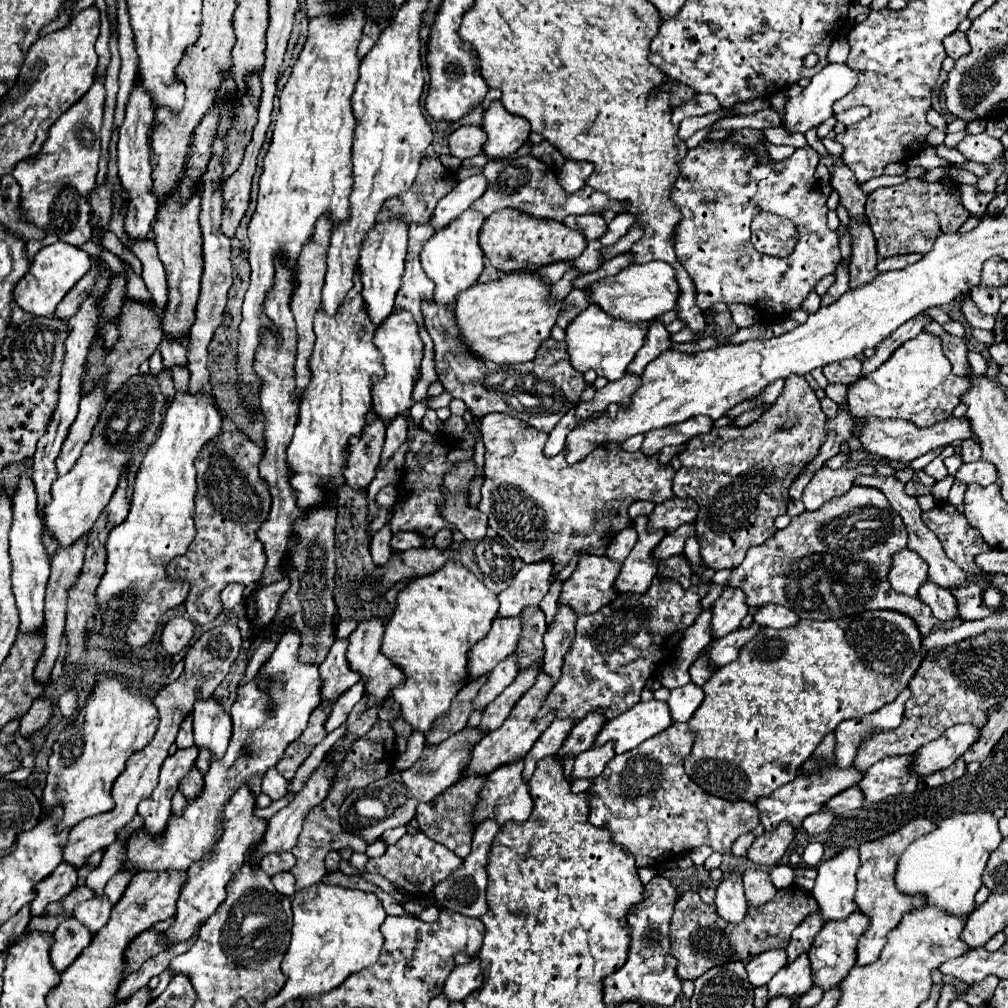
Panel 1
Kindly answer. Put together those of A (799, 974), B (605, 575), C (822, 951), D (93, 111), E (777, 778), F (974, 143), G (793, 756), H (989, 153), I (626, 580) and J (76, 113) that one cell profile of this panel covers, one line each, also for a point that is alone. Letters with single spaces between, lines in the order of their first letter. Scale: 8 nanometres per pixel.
A
B
C
D J
E G
F H
I

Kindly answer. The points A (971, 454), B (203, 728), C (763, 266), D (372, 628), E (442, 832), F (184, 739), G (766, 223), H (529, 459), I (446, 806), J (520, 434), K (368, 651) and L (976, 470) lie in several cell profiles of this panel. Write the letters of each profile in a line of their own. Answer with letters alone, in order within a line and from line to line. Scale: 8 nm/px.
A
B
C
D K
E I
F
G
H J
L

